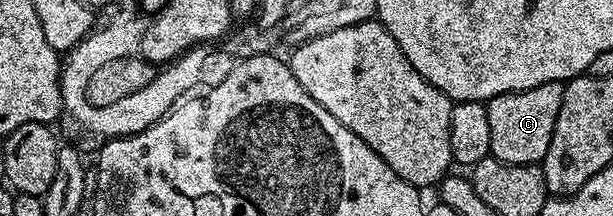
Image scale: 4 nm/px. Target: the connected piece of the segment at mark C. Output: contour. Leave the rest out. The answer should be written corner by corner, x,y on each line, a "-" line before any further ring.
564,81
545,82
520,92
506,92
486,101
491,155
506,164
539,164
553,142
553,126
563,101

